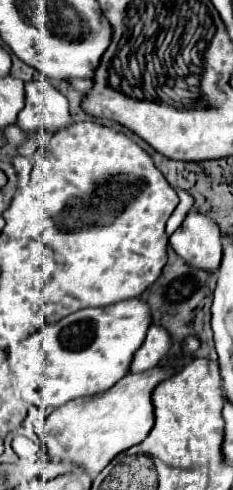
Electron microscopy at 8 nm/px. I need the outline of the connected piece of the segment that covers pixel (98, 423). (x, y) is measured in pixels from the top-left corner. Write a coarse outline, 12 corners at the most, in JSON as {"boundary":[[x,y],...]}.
{"boundary":[[177,368],[127,374],[45,422],[51,458],[99,474],[151,432]]}

